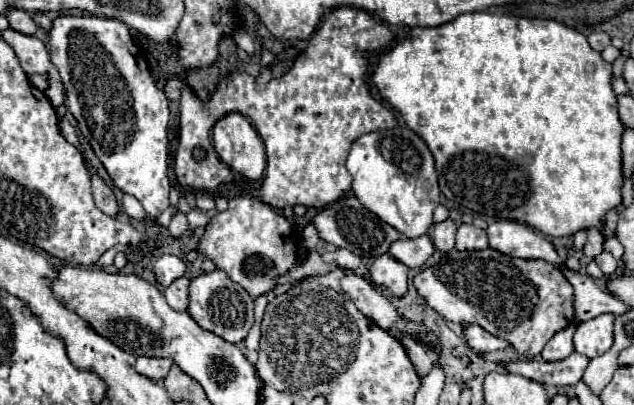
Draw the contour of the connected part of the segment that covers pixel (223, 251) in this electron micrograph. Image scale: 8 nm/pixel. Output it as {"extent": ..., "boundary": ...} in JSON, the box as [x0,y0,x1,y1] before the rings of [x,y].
{"extent":[197,191,299,299],"boundary":[[[245,191],[229,199],[227,211],[217,211],[211,217],[197,243],[197,251],[211,259],[217,269],[225,271],[229,279],[239,283],[253,299],[271,293],[279,285],[279,277],[299,263],[297,247],[299,237],[293,233],[285,215]]]}

